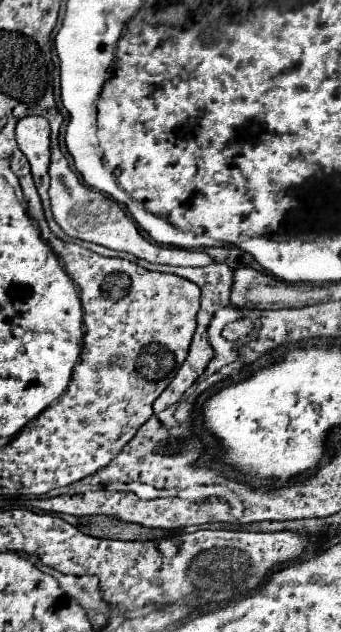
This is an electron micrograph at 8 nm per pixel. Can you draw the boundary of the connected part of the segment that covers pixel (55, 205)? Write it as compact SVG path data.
M50 158L49 175L51 175L49 197L51 197L53 217L59 223L59 227L67 235L71 235L73 239L83 239L83 241L99 243L99 245L115 249L115 251L125 251L125 253L135 255L137 259L147 259L151 263L181 265L181 267L201 267L201 265L213 263L213 259L203 251L187 251L187 249L177 249L177 247L165 247L165 245L149 243L147 239L143 239L137 225L125 215L125 211L119 207L117 201L109 199L101 191L95 191L87 185L77 185L79 177L71 171L67 159Z

